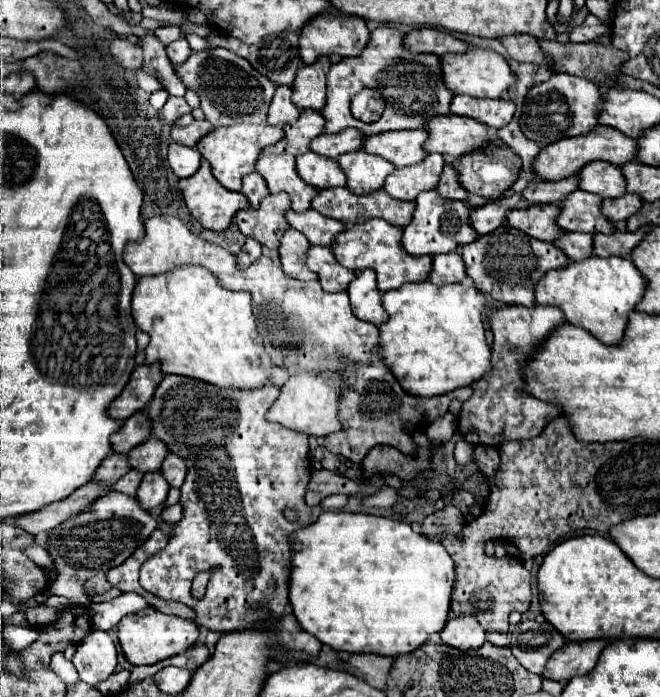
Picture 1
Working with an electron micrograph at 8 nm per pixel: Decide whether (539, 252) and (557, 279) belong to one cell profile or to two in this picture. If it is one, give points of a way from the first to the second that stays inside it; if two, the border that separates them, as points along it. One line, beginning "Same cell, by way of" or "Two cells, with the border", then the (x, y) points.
Two cells, with the border (535, 303), (536, 286), (542, 281), (542, 278), (552, 270), (564, 268), (564, 266), (569, 264), (569, 261)

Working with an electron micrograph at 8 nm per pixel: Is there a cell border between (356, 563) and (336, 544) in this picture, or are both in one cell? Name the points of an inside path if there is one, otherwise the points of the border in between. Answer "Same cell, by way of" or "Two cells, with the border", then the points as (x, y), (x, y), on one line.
Same cell, by way of (363, 557), (349, 542)

